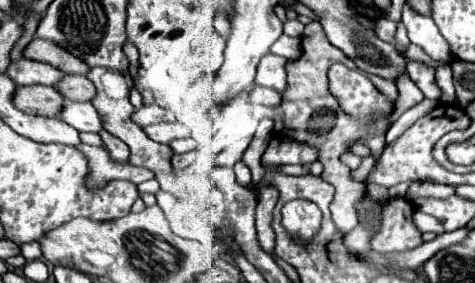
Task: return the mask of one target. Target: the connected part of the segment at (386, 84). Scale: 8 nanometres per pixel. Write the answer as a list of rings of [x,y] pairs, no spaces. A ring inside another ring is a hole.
[[[366,75],[366,77],[370,77],[370,81],[372,81],[372,83],[378,87],[378,91],[380,91],[382,95],[390,97],[390,101],[394,101],[394,103],[396,103],[396,99],[398,99],[398,89],[396,89],[396,85],[394,85],[392,81],[378,79],[376,75]]]

